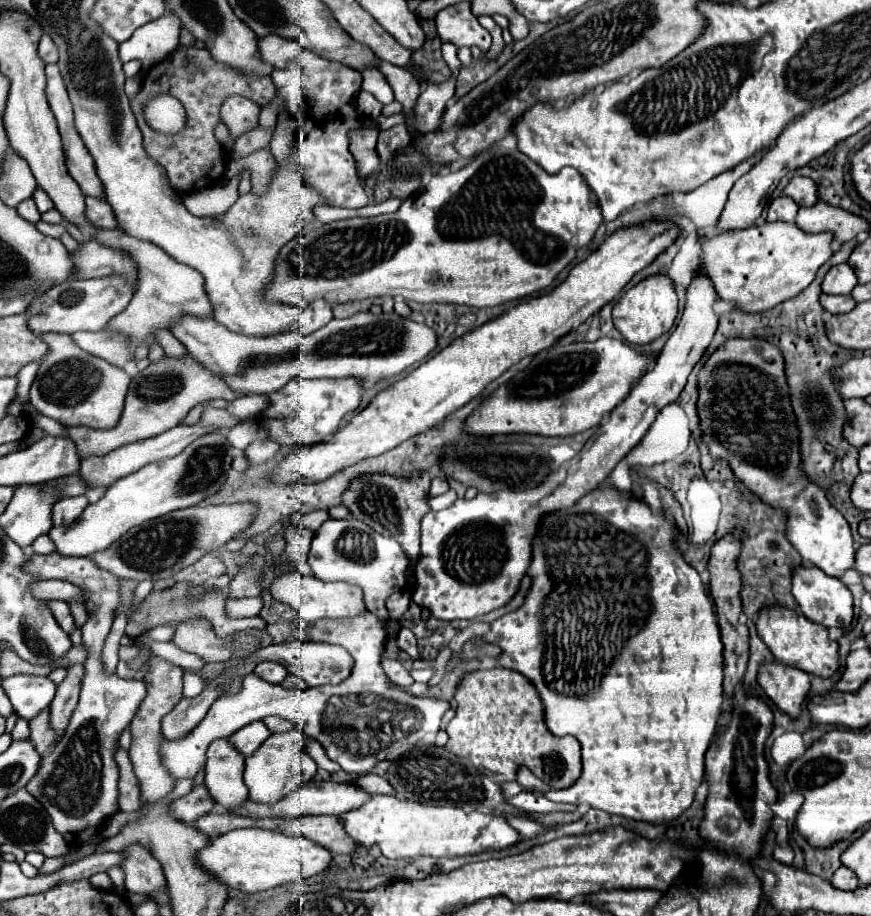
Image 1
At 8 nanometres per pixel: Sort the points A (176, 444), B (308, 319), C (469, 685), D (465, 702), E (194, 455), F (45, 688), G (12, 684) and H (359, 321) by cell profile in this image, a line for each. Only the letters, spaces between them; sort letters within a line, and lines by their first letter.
A
B
C D
E
F G
H

